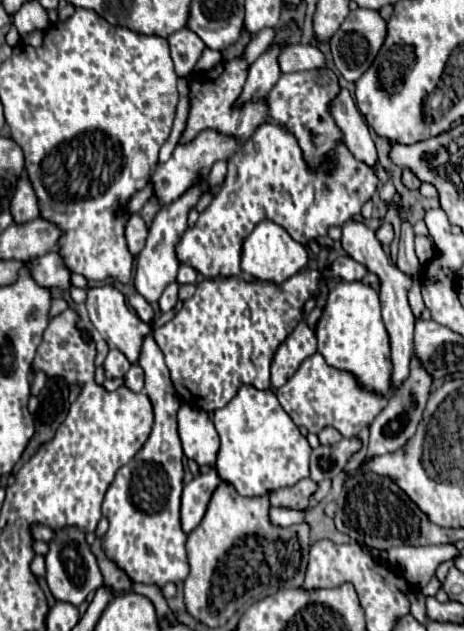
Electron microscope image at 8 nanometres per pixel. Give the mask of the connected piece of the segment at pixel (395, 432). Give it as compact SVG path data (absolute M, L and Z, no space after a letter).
M412 357L410 377L402 383L402 387L392 397L388 397L386 409L370 425L370 443L368 443L368 453L366 453L364 461L370 461L372 453L392 453L392 451L400 449L416 433L416 427L422 419L422 411L424 411L428 395L430 395L430 385L432 385L432 377L422 369L418 359Z

